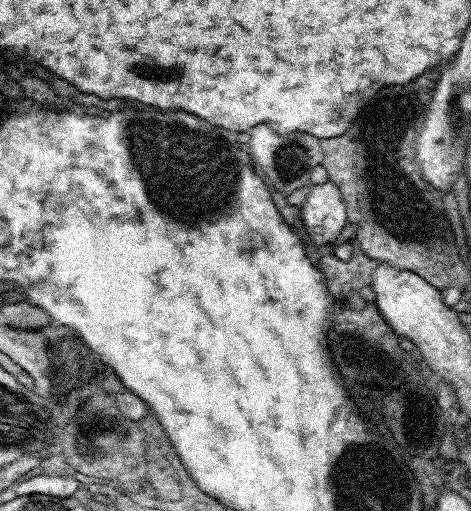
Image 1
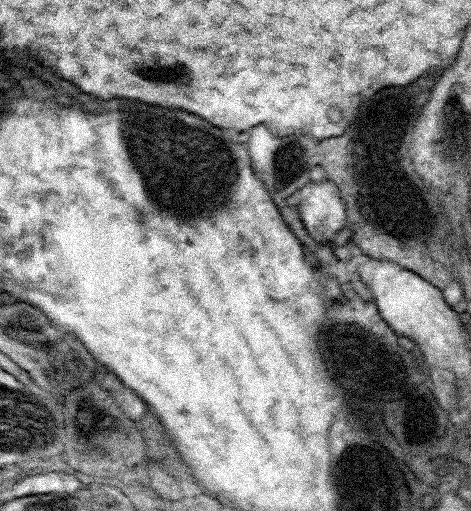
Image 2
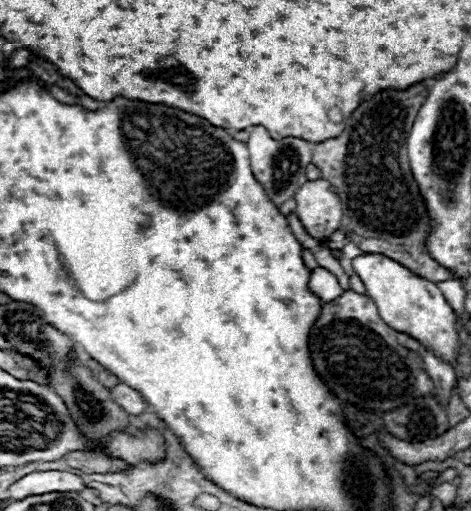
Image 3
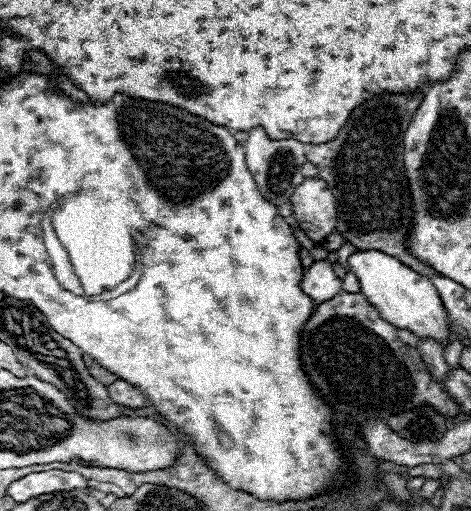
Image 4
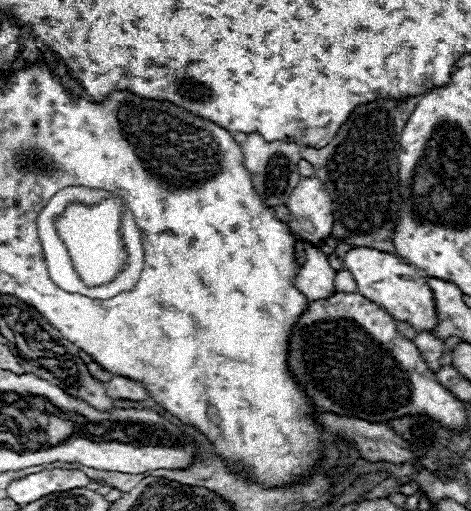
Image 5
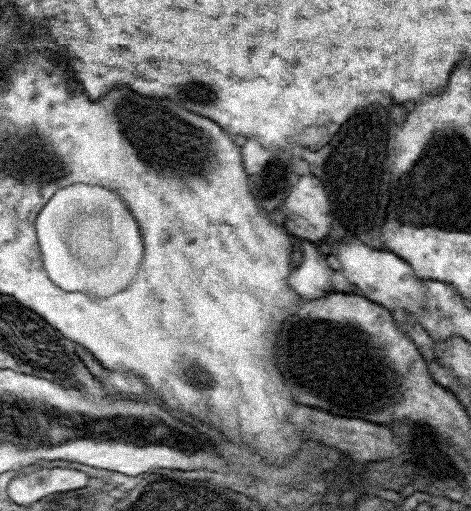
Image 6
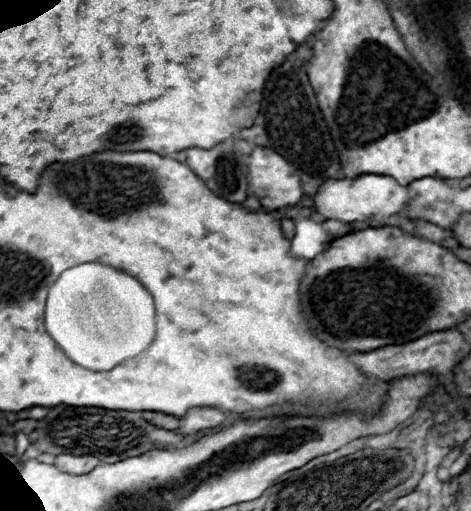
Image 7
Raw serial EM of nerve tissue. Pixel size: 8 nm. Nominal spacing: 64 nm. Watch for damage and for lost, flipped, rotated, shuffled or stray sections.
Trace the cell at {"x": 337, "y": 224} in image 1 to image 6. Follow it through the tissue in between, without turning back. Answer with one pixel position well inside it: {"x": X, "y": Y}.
{"x": 307, "y": 210}

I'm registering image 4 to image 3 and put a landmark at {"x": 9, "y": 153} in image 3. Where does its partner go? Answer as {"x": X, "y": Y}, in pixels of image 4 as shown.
{"x": 9, "y": 153}

